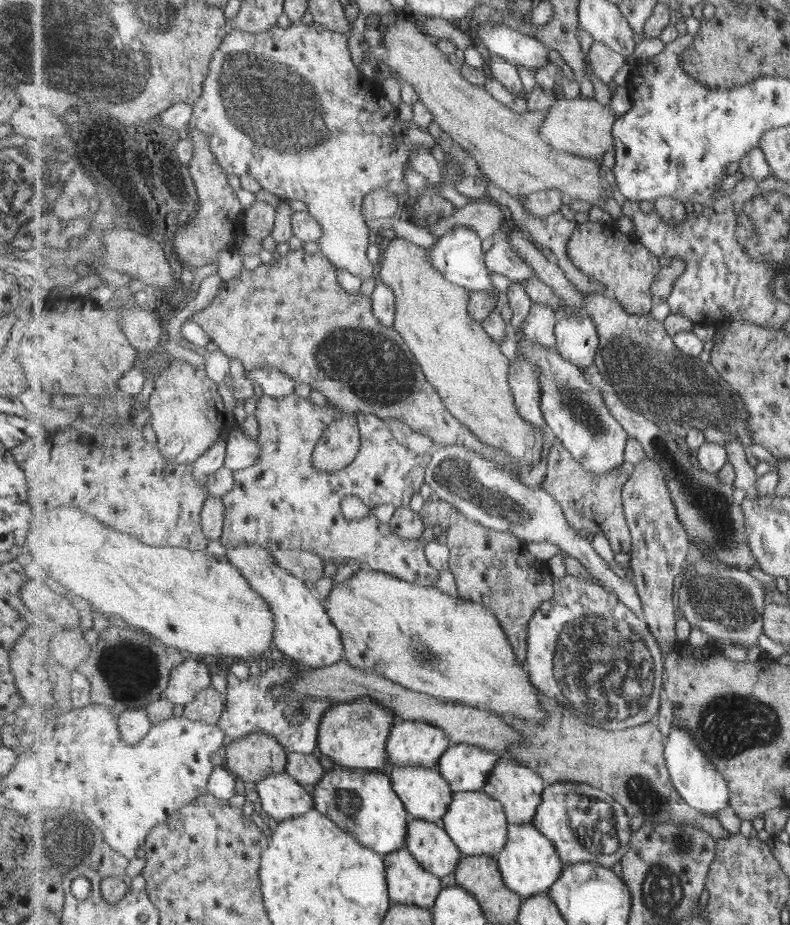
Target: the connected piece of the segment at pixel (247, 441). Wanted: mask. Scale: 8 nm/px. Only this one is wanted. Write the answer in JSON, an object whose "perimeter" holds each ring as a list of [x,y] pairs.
{"perimeter":[[[241,426],[231,429],[229,432],[226,460],[224,467],[235,472],[256,464],[261,457],[261,444],[258,439],[246,436]]]}

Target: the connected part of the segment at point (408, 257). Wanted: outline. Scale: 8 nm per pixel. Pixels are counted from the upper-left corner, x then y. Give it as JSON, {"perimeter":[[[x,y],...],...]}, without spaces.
{"perimeter":[[[399,236],[387,242],[376,277],[391,286],[397,297],[393,329],[402,335],[426,379],[436,387],[453,416],[467,425],[483,444],[507,452],[517,461],[529,486],[544,488],[548,460],[543,460],[543,448],[551,449],[555,436],[519,413],[509,380],[512,362],[489,337],[483,322],[475,320],[469,312],[470,290],[447,280],[431,264],[429,249]]]}

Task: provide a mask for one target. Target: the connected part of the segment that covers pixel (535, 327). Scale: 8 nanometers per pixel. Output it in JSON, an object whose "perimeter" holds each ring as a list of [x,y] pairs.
{"perimeter":[[[533,303],[531,312],[522,325],[523,336],[526,340],[543,344],[546,348],[555,349],[556,334],[555,309],[543,303]]]}

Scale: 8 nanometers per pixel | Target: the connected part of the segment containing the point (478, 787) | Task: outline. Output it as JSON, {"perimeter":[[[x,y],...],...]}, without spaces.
{"perimeter":[[[463,743],[451,745],[437,768],[454,793],[475,792],[484,790],[499,759],[499,754],[491,750]]]}

